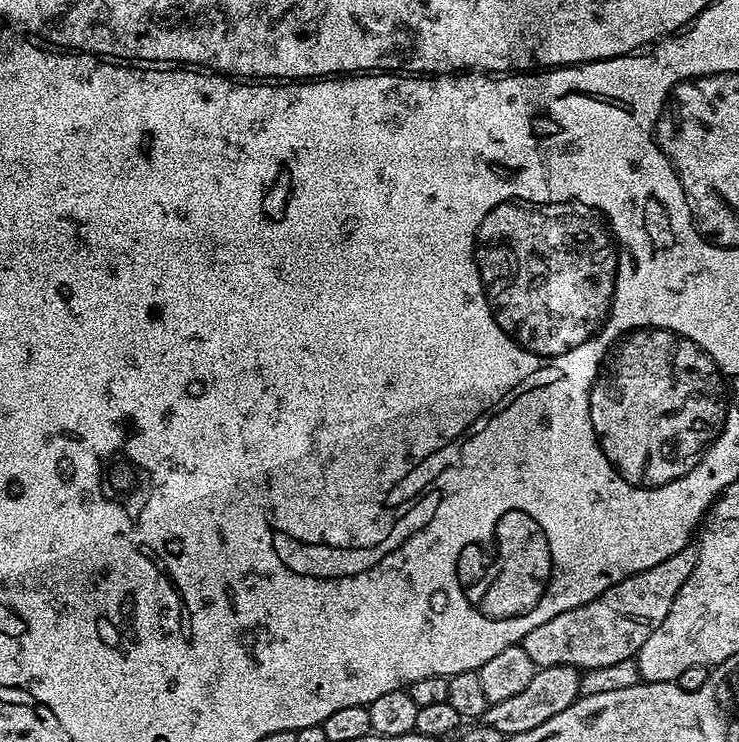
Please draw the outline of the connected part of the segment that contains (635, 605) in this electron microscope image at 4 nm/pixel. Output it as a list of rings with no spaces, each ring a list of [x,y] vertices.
[[[683,548],[678,554],[670,554],[666,562],[658,562],[658,566],[650,566],[650,570],[642,570],[610,586],[610,590],[598,598],[574,610],[566,610],[550,618],[550,622],[542,622],[542,626],[534,626],[522,641],[526,654],[530,654],[530,662],[534,662],[537,669],[570,666],[587,670],[633,659],[642,642],[646,642],[646,638],[662,626],[662,618],[670,614],[670,606],[680,593],[682,582],[690,578],[697,562],[697,549]]]

